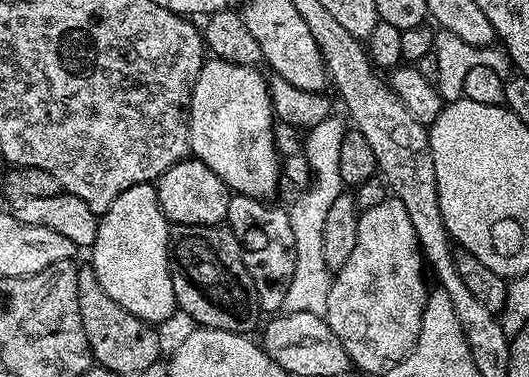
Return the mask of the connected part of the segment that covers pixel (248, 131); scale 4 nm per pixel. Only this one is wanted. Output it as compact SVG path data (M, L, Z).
M211 57L203 61L194 89L190 92L188 121L190 123L190 154L200 159L234 194L265 199L274 194L280 182L280 154L274 147L276 115L270 101L271 87L262 79L261 69L232 64L223 58Z

